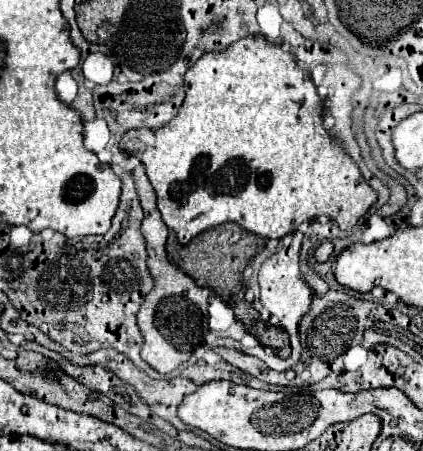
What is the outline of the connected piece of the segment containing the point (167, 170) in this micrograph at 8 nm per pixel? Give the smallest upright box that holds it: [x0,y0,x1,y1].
[120,36,376,244]

